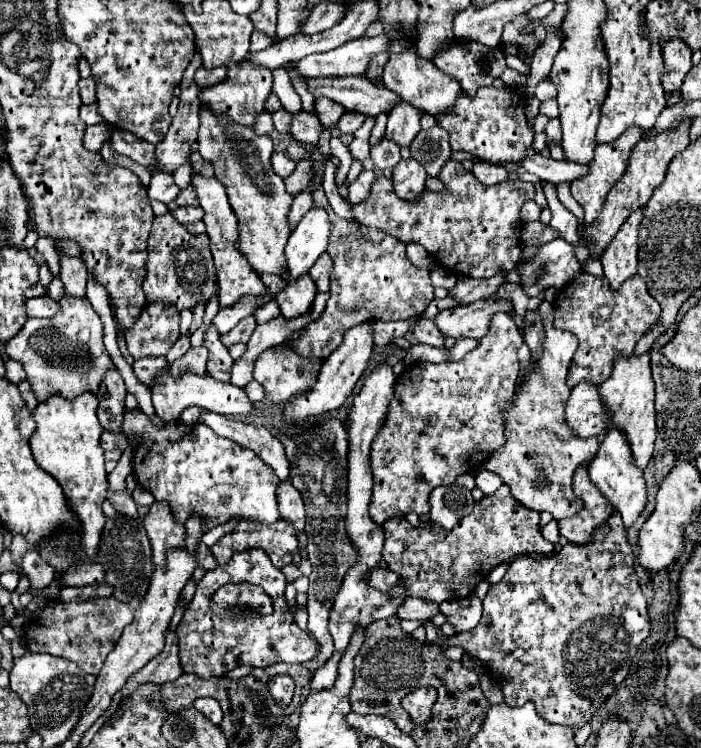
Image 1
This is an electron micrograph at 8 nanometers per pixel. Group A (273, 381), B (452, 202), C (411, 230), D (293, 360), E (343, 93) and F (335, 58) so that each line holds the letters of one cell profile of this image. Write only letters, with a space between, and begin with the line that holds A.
A D
B C
E
F

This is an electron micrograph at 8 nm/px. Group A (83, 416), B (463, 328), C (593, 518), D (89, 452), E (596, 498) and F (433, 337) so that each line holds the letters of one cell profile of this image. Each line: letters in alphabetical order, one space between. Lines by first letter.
A D
B
C E
F

